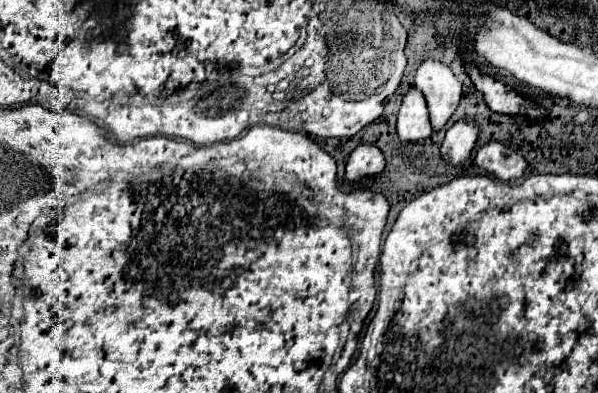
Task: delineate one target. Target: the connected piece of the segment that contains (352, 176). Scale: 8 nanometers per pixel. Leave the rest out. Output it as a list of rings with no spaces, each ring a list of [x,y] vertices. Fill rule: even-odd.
[[[359,145],[347,159],[345,181],[353,183],[365,177],[375,177],[383,171],[385,159],[383,153],[373,145]]]

